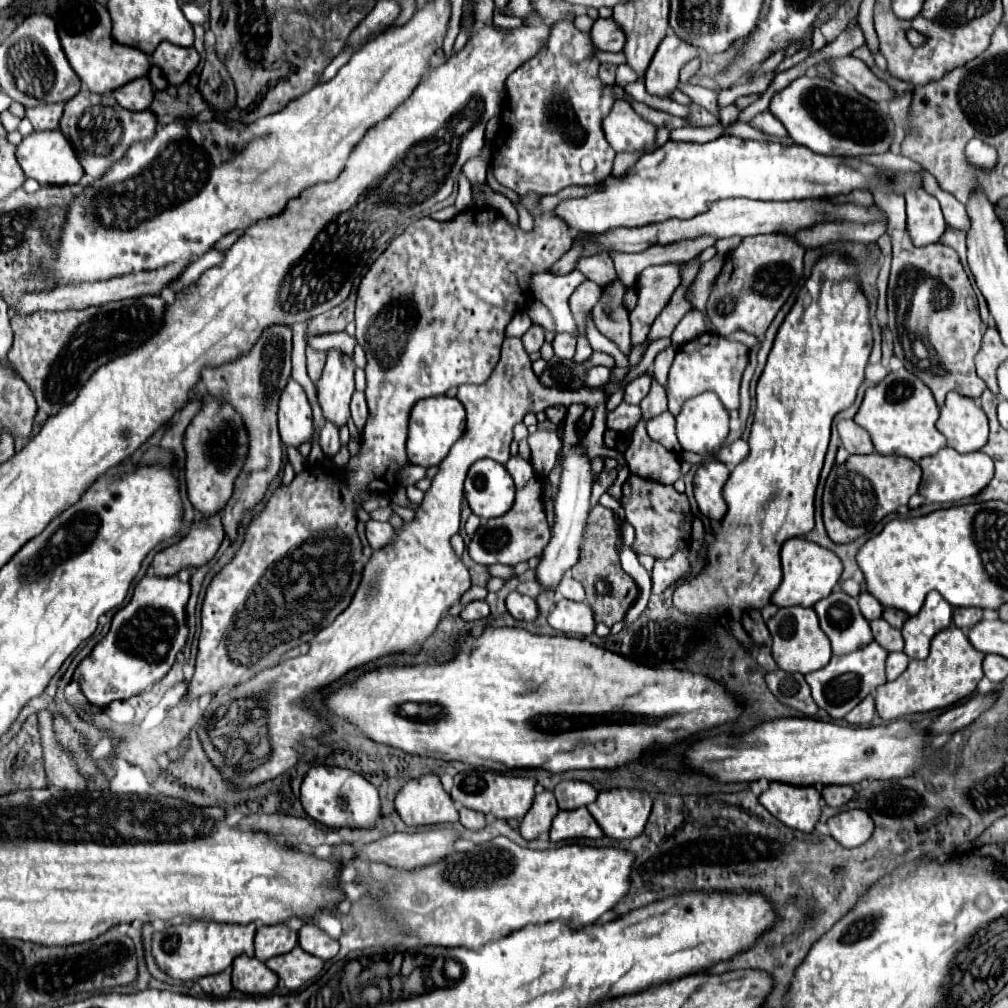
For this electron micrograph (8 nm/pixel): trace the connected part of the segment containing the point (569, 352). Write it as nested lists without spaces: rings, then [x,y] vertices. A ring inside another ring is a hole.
[[[557,334],[553,340],[555,356],[559,358],[573,358],[575,356],[575,338],[569,338],[567,334]]]

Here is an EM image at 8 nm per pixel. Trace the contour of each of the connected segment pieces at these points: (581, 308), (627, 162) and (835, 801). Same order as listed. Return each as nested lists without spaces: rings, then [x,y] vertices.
[[[585,280],[581,286],[577,286],[575,294],[569,298],[569,304],[573,306],[573,316],[577,318],[577,326],[581,326],[583,332],[585,332],[583,316],[585,316],[587,310],[591,310],[595,306],[599,296],[601,296],[601,288],[595,282]]]
[[[619,152],[617,156],[615,156],[615,166],[613,166],[613,174],[625,174],[625,170],[627,168],[631,168],[641,156],[643,156],[645,152]]]
[[[825,786],[821,790],[821,794],[823,794],[823,800],[827,806],[841,806],[851,800],[855,790],[853,790],[853,786]]]

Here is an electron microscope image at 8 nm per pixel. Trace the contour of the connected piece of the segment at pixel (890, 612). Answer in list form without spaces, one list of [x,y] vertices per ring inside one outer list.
[[[887,608],[887,610],[883,612],[883,620],[887,620],[893,628],[901,630],[903,624],[905,624],[905,620],[907,620],[907,614],[901,612],[901,610],[895,610],[895,608]]]

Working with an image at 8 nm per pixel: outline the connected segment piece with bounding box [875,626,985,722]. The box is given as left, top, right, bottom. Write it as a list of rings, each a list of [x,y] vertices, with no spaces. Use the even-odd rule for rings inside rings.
[[[949,626],[947,630],[939,632],[933,640],[931,640],[931,654],[925,660],[911,660],[907,670],[893,682],[885,682],[883,686],[879,686],[875,690],[875,704],[877,704],[877,714],[885,720],[897,720],[909,714],[921,714],[921,712],[931,712],[931,710],[939,710],[939,708],[949,708],[955,702],[959,702],[961,698],[967,698],[973,694],[973,690],[977,688],[977,682],[983,678],[983,656],[979,650],[975,650],[971,646],[971,642],[967,640],[965,632],[959,630],[957,626]]]

